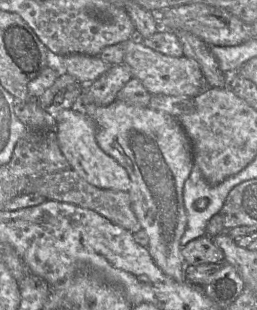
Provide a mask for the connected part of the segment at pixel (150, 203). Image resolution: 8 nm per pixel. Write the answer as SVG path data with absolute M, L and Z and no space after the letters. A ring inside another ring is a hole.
M115 100L108 106L88 104L82 111L96 126L96 141L100 148L122 167L131 180L129 190L131 206L141 228L149 238L148 251L155 264L167 276L177 282L184 282L186 263L181 253L181 238L187 226L187 214L183 201L183 186L194 164L192 143L178 119L149 107L128 105Z

